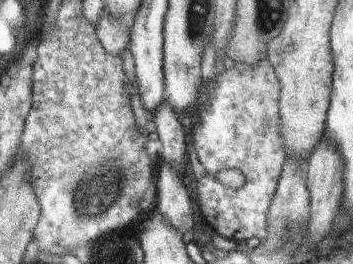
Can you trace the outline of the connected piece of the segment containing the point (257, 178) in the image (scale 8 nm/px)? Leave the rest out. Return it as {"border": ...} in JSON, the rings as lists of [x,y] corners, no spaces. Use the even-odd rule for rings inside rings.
{"border":[[[266,58],[253,66],[247,63],[235,63],[231,68],[221,72],[221,75],[216,76],[211,84],[205,87],[204,94],[205,103],[197,105],[192,116],[193,144],[197,152],[197,160],[205,170],[205,176],[196,180],[195,196],[200,205],[197,217],[203,217],[217,235],[235,242],[255,236],[262,243],[269,234],[269,209],[287,160],[286,142],[281,135],[280,79],[276,75],[275,68]],[[223,168],[239,170],[245,176],[243,186],[232,188],[219,183],[215,179],[215,174]]]}

